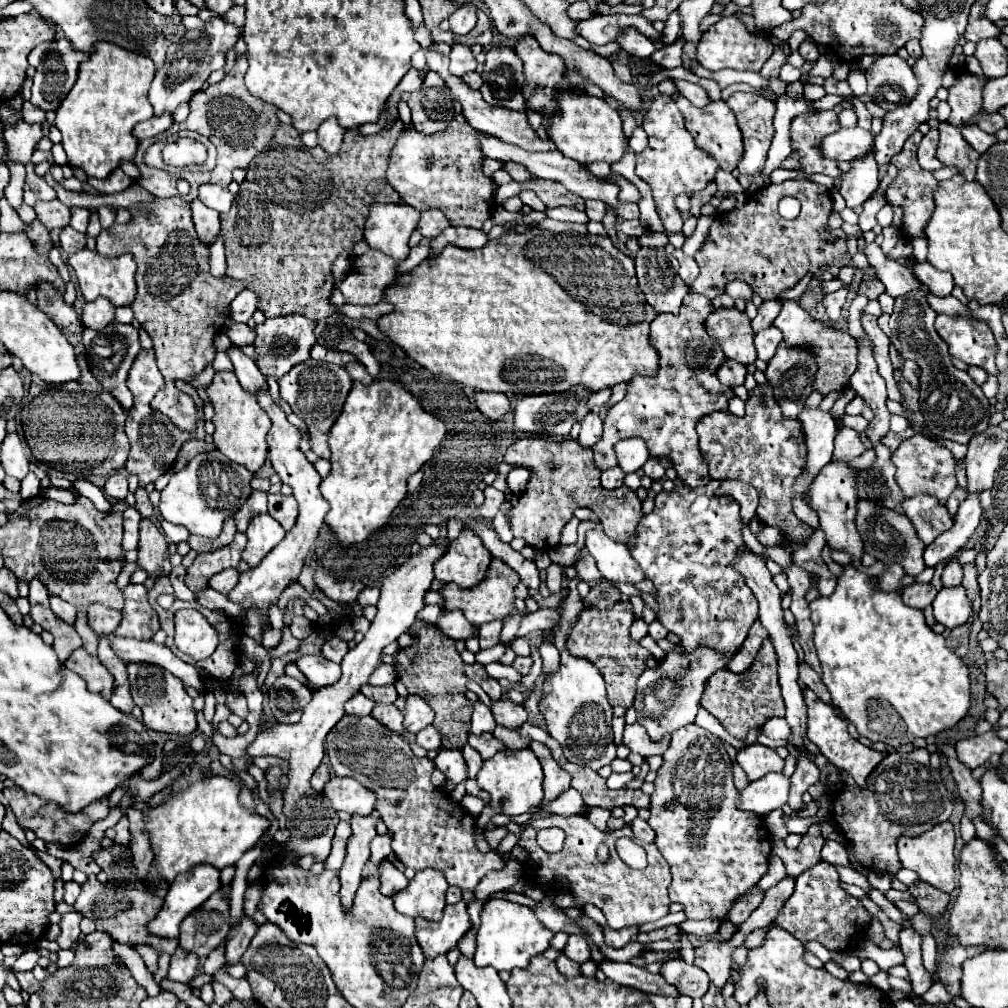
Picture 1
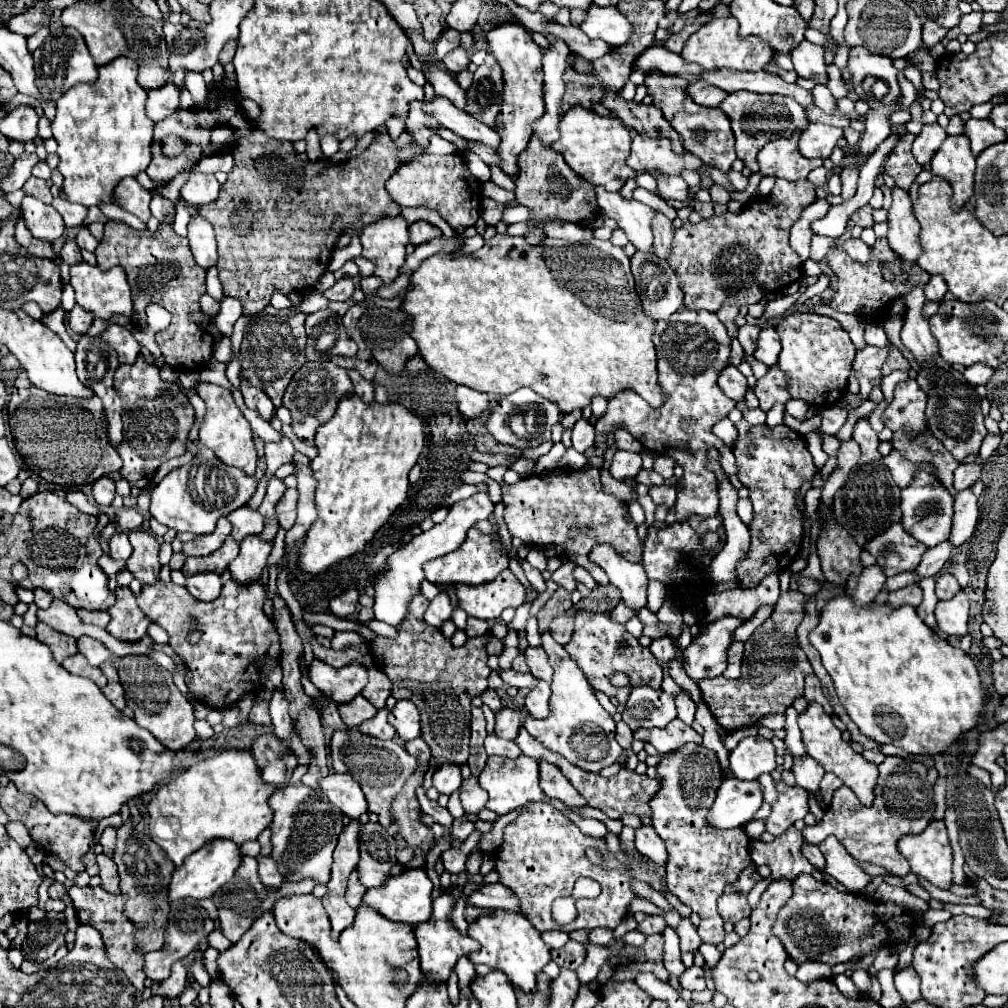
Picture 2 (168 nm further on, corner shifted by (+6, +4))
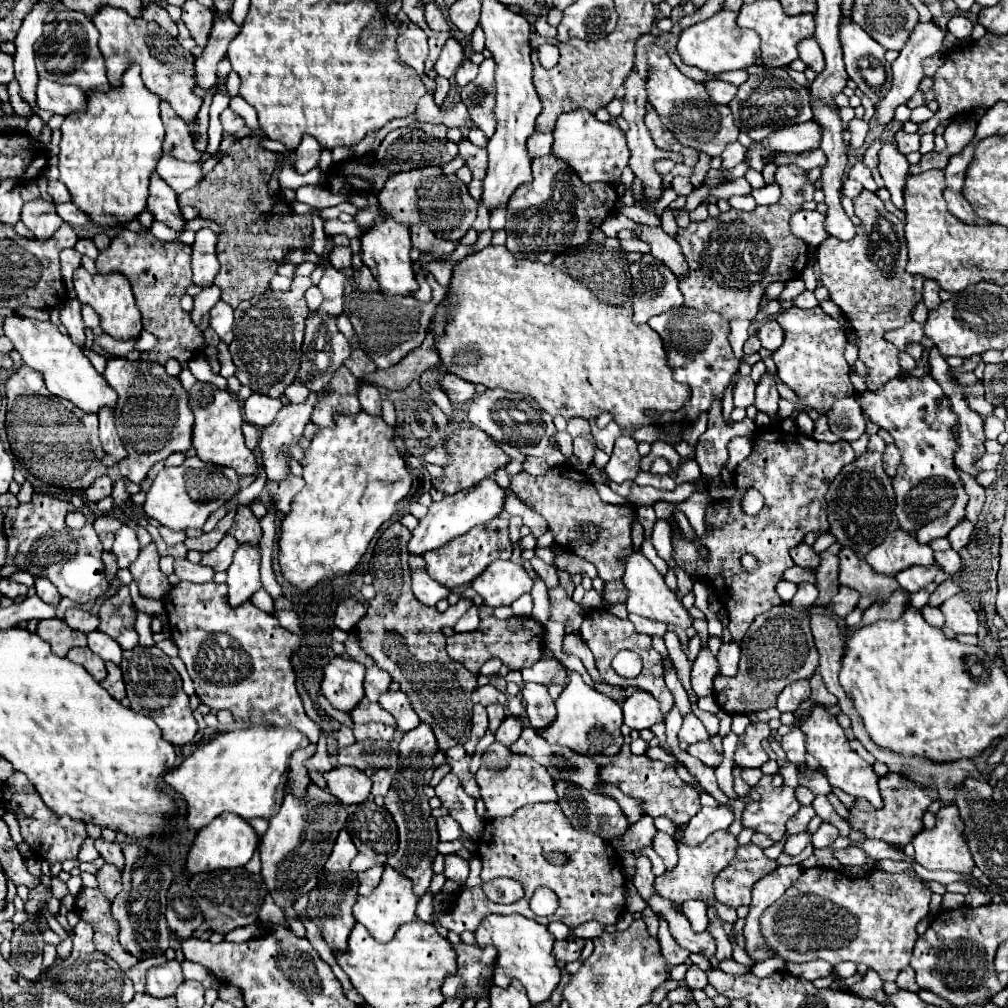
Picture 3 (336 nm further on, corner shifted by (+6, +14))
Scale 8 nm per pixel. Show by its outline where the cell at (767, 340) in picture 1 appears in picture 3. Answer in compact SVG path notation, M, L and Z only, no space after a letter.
M766 320L758 328L758 338L760 338L764 348L778 350L782 346L782 342L784 342L784 332L782 332L782 328L780 328L780 324L776 320Z

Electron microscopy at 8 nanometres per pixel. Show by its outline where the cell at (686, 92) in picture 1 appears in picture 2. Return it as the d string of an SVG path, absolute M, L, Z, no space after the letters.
M694 82L694 84L688 84L686 86L686 92L688 96L700 104L700 106L720 106L720 100L724 100L726 92L722 92L720 88L716 86L710 86L706 82Z

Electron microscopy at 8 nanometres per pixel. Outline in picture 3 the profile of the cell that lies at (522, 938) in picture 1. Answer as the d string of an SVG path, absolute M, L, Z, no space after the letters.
M490 914L478 926L474 936L478 940L478 946L496 946L498 948L498 962L496 962L494 982L500 988L508 988L512 978L516 978L526 988L526 992L532 1000L532 1006L540 1006L540 1004L550 1000L552 992L560 984L560 968L558 968L556 958L552 954L554 936L548 932L546 926L538 924L536 920L524 918L520 914L512 914L512 916Z

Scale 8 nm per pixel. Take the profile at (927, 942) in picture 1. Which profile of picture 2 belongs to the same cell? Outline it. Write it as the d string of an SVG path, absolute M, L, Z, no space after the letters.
M926 910L924 912L924 924L928 926L928 928L932 928L934 924L938 924L938 922L942 922L942 920L948 920L952 914L950 912L946 912L946 910Z

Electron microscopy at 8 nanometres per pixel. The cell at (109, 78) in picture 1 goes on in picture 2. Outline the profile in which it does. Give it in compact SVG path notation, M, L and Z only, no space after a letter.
M118 56L112 62L98 68L96 82L80 82L60 96L56 102L56 118L52 120L52 134L58 142L60 164L58 170L64 176L64 192L70 202L88 206L98 206L100 202L110 202L112 188L124 176L136 176L150 164L150 142L154 122L146 116L148 92L136 80L138 64L126 56Z

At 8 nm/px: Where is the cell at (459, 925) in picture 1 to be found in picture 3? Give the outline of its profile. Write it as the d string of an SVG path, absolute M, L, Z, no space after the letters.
M460 944L454 946L458 954L458 974L448 976L442 994L446 998L488 998L490 988L494 986L494 968L496 968L496 948L480 948L480 946L468 946Z

